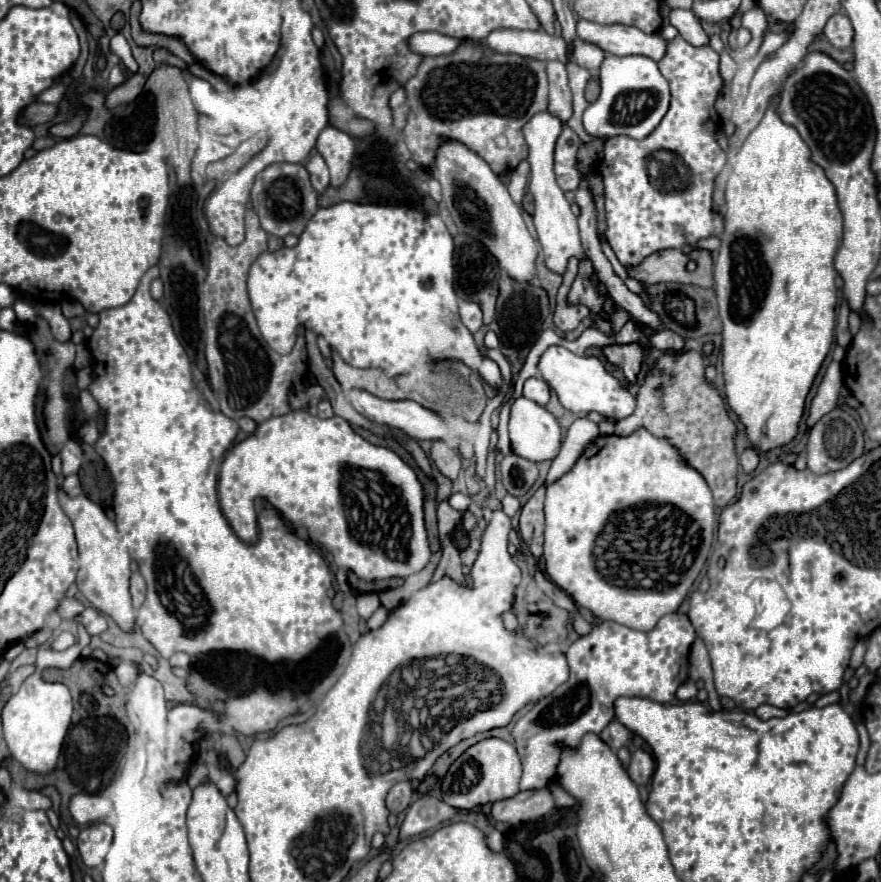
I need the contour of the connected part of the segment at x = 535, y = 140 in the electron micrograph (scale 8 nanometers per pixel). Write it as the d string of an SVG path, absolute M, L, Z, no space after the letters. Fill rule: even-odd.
M550 111L536 113L524 127L524 139L528 143L528 163L530 163L530 187L528 191L534 197L534 225L538 233L538 241L542 245L546 265L554 273L564 273L568 259L574 255L578 259L584 257L580 235L578 235L578 223L574 213L570 211L570 203L564 197L564 191L558 187L554 177L554 145L562 131L562 121L552 115Z

